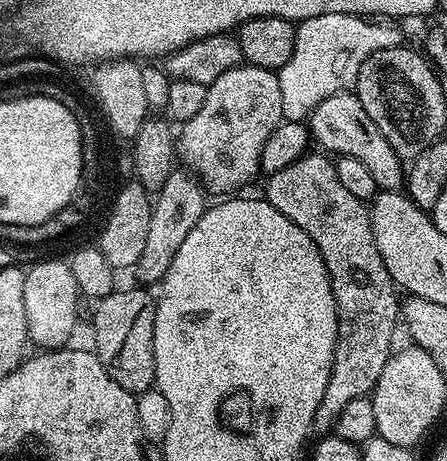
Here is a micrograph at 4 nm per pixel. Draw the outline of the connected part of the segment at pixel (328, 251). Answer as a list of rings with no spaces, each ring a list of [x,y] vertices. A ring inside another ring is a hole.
[[[310,151],[291,162],[291,166],[283,166],[283,170],[272,173],[266,179],[269,181],[265,184],[263,199],[275,206],[275,210],[291,218],[291,222],[295,222],[295,226],[299,226],[299,230],[303,230],[303,234],[315,242],[329,275],[329,285],[337,307],[337,341],[331,378],[327,382],[327,390],[323,390],[323,402],[319,402],[319,410],[315,410],[313,419],[314,433],[329,434],[333,432],[335,422],[347,407],[347,402],[351,402],[351,398],[369,396],[379,382],[380,374],[395,348],[393,331],[399,328],[399,292],[391,274],[387,274],[387,266],[383,266],[379,246],[375,246],[366,201],[355,198],[355,194],[347,191],[343,182],[339,182],[336,163],[328,155],[316,151]]]

